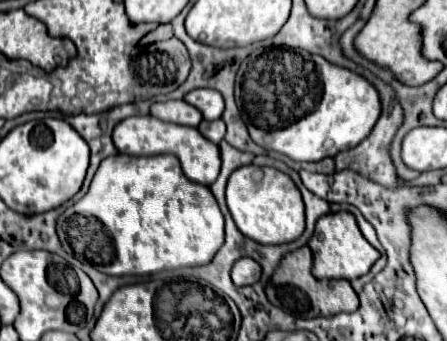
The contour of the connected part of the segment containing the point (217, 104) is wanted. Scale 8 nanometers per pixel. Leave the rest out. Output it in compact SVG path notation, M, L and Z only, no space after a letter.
M195 89L185 95L185 101L197 107L207 121L215 121L223 115L223 97L215 89Z

